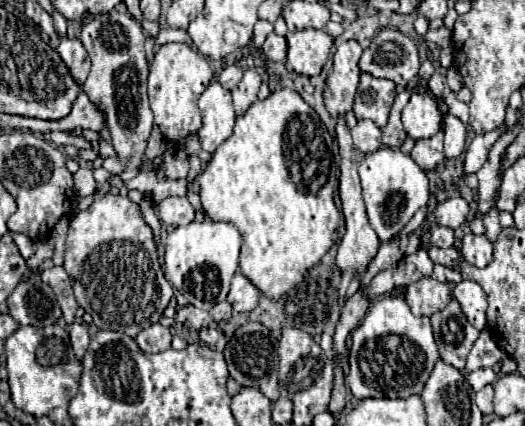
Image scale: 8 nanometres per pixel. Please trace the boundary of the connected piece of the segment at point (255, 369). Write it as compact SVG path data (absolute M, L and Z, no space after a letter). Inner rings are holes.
M246 323L234 331L224 349L224 359L228 363L230 377L240 387L256 387L260 389L272 403L280 397L278 393L278 353L272 343L268 327L262 323Z

